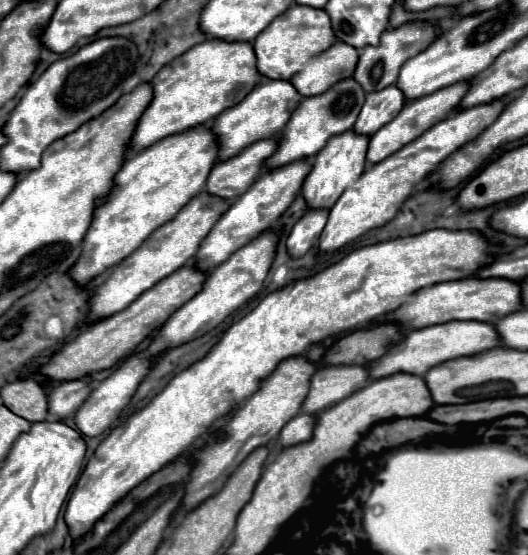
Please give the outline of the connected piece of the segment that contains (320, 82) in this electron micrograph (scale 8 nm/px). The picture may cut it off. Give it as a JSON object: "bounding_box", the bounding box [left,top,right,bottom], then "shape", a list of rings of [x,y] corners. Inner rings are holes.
{"bounding_box":[290,42,358,96],"shape":[[[334,42],[318,58],[312,58],[302,72],[292,76],[290,82],[302,96],[318,96],[334,86],[334,82],[350,78],[356,64],[358,50],[344,42]]]}

